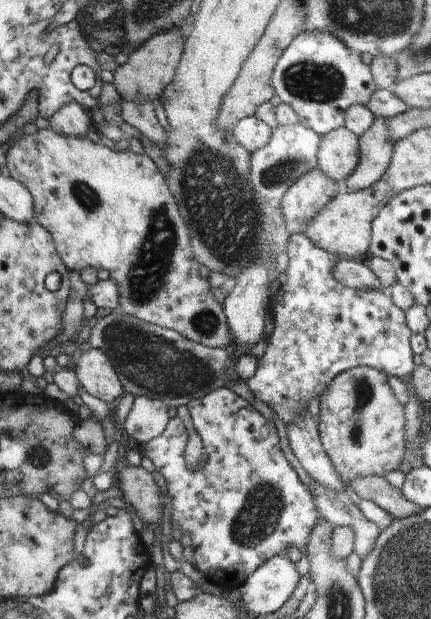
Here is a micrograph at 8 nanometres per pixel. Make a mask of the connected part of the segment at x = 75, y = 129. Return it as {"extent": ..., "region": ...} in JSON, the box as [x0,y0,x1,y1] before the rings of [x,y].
{"extent":[49,103,93,138],"region":[[[77,103],[65,104],[55,116],[49,118],[49,126],[53,132],[73,138],[85,138],[88,128],[93,125],[89,114]]]}

